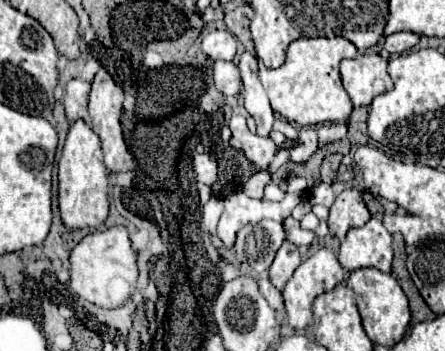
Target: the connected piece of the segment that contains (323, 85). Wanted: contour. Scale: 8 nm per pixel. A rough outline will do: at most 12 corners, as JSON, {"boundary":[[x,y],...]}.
{"boundary":[[344,37],[296,39],[278,69],[260,65],[288,123],[346,123]]}

